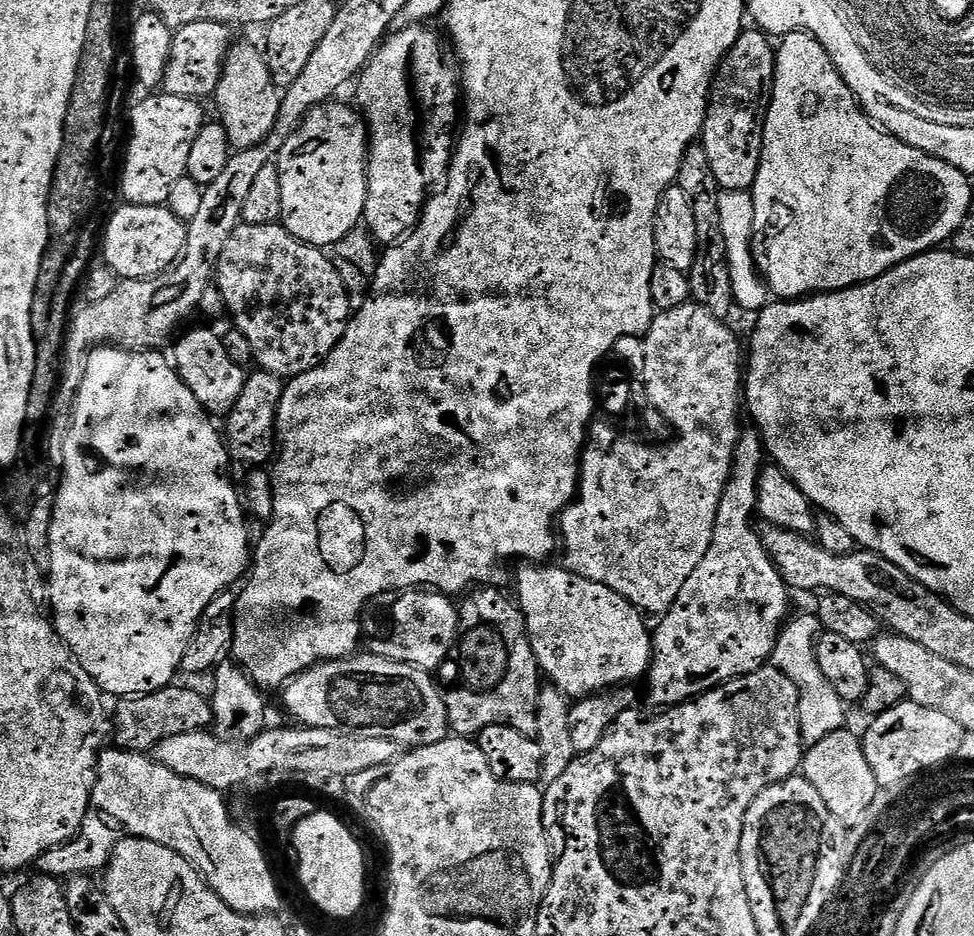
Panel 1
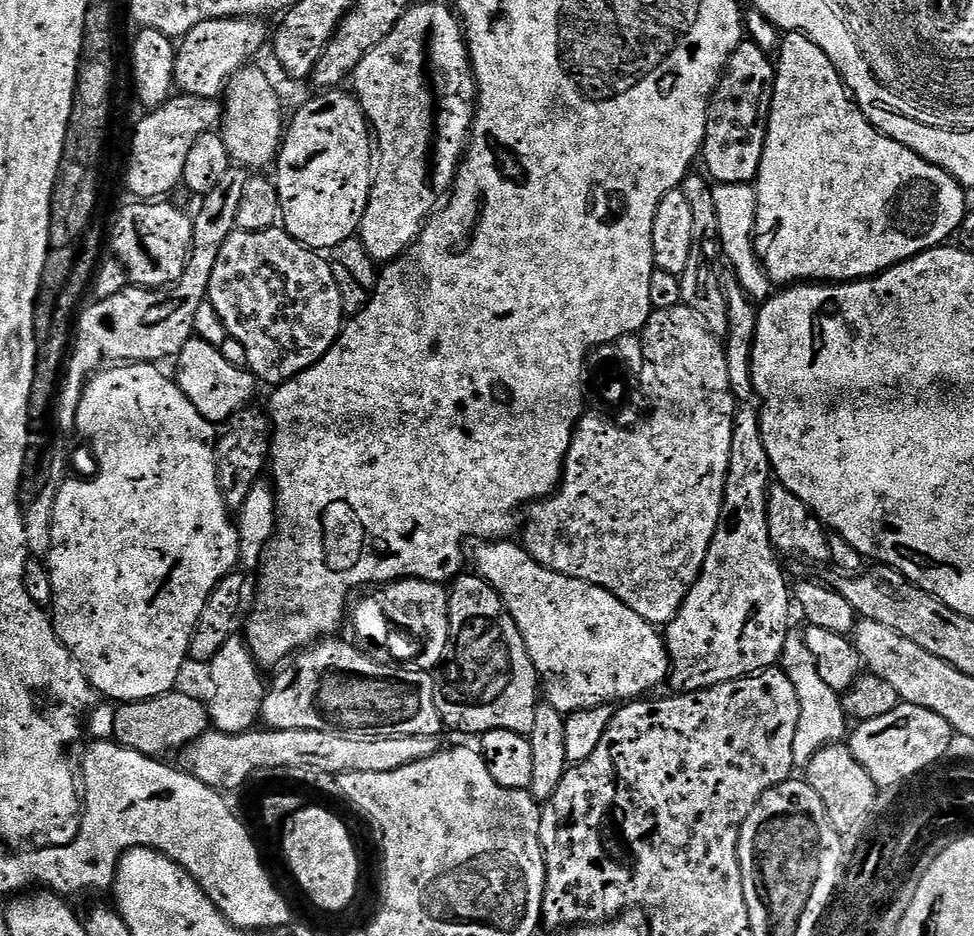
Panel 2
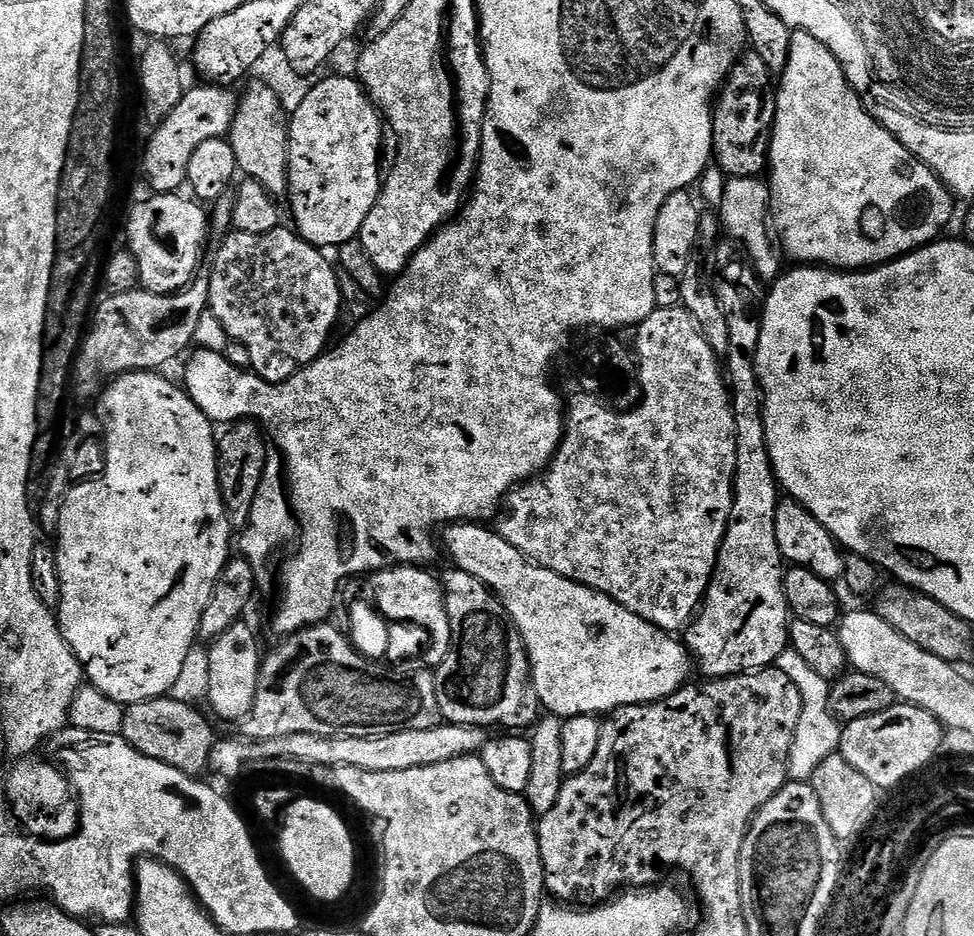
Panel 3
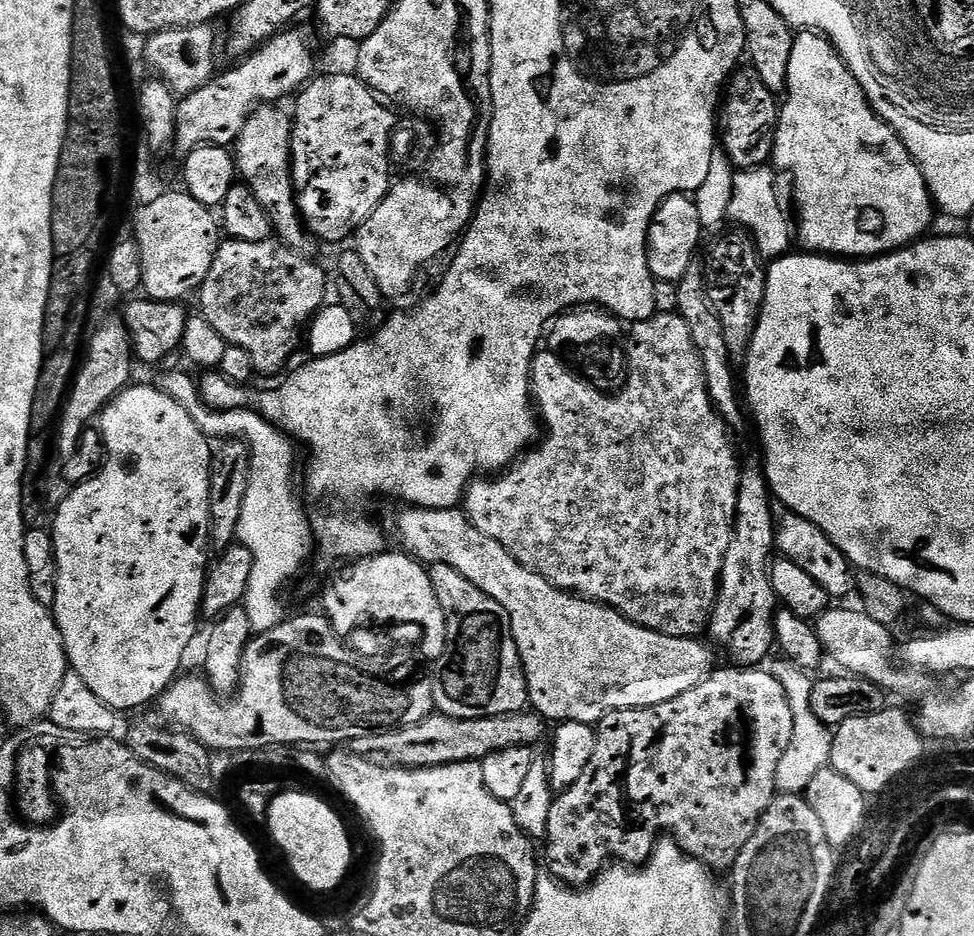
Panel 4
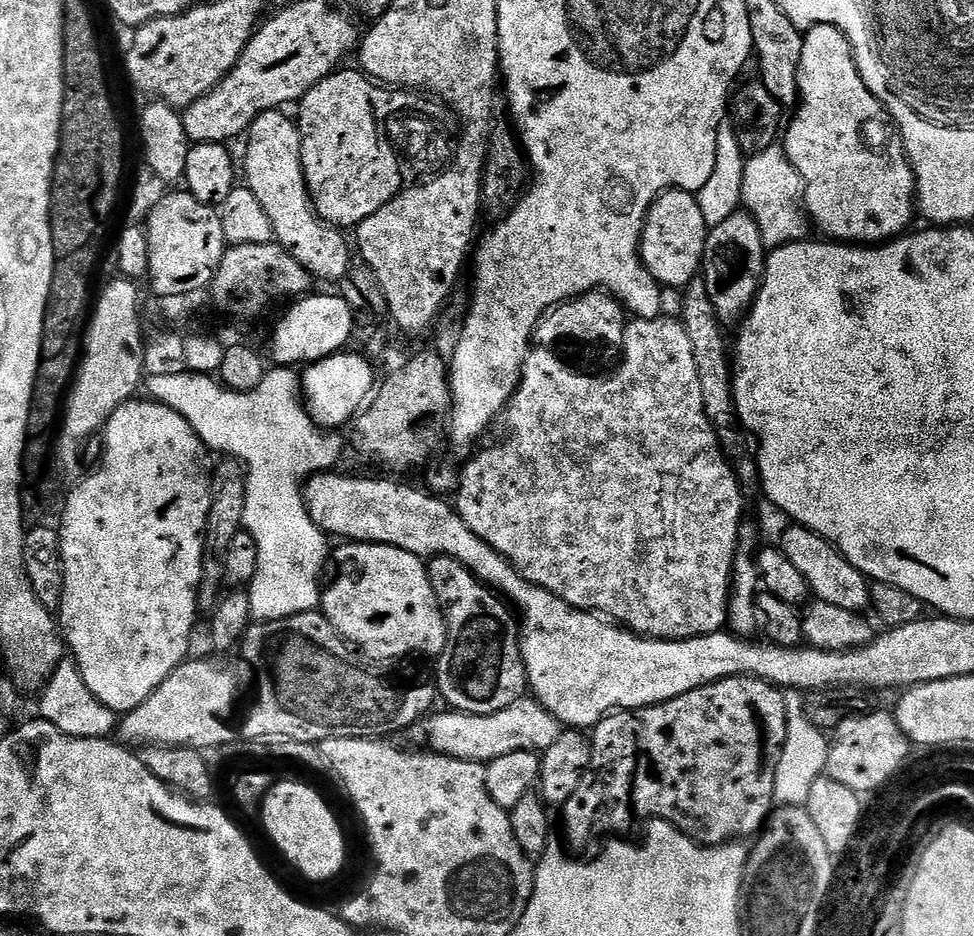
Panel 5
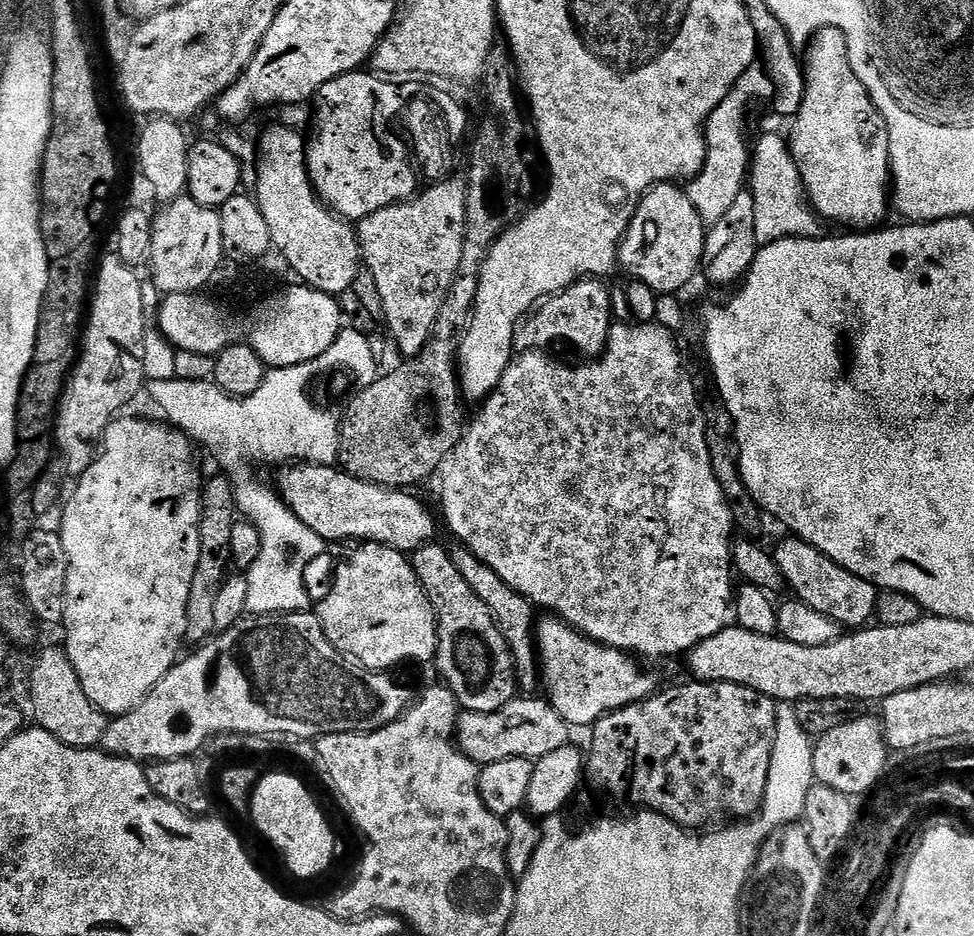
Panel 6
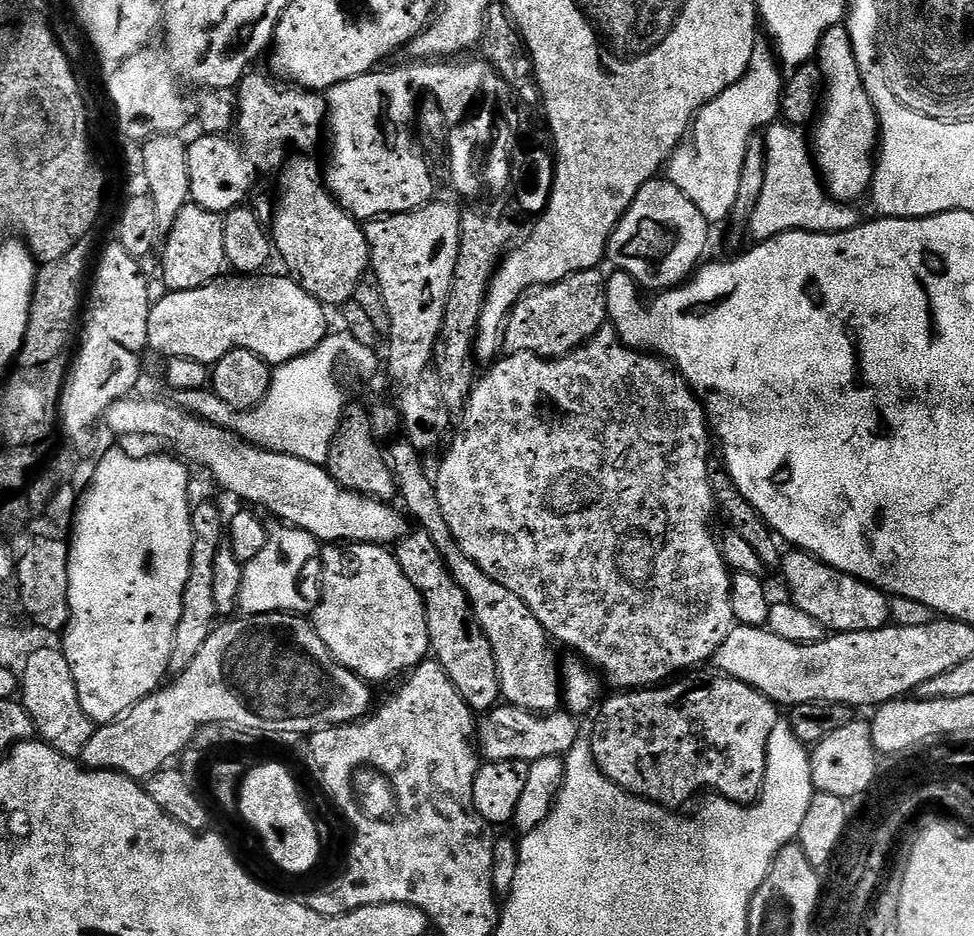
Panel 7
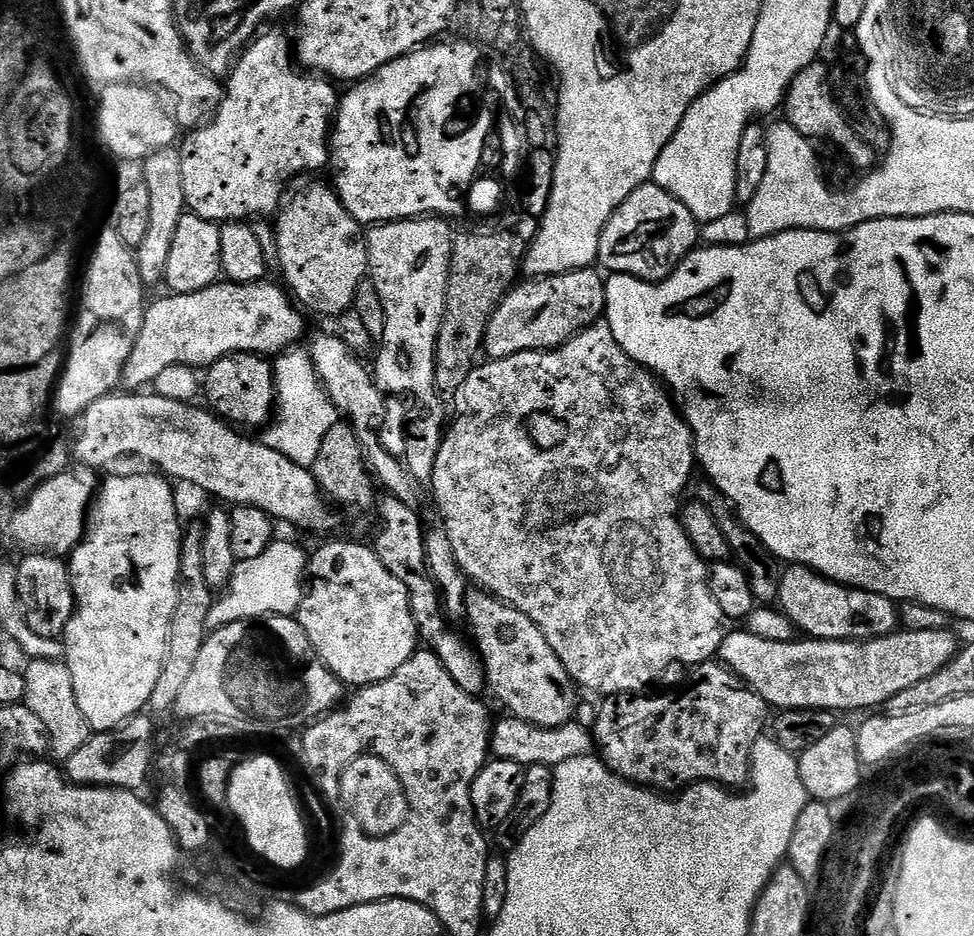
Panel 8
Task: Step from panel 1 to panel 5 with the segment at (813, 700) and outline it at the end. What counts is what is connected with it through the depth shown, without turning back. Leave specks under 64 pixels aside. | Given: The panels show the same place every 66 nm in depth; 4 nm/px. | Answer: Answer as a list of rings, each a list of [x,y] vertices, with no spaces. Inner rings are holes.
[[[788,690],[784,692],[786,702],[786,738],[776,763],[776,777],[774,790],[776,800],[784,806],[804,806],[810,798],[810,786],[819,776],[825,775],[828,767],[828,742],[829,737],[816,728],[806,716],[804,709],[804,696],[799,691]]]

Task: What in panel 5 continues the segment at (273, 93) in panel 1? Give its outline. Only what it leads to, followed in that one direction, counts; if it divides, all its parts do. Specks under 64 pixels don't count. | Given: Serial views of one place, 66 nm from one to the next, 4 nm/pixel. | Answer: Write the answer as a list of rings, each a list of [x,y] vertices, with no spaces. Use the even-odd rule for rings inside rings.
[[[273,110],[271,112],[263,112],[261,116],[257,118],[248,127],[246,133],[246,141],[248,140],[248,145],[244,148],[244,176],[246,179],[246,187],[254,194],[254,198],[258,198],[259,205],[262,206],[262,210],[266,212],[266,218],[270,220],[270,226],[272,227],[272,234],[275,240],[275,243],[279,244],[281,247],[285,248],[290,255],[298,261],[305,269],[308,271],[309,275],[312,278],[315,278],[317,281],[320,280],[335,280],[335,282],[340,282],[347,277],[348,269],[350,267],[350,259],[348,260],[348,244],[344,241],[345,233],[341,229],[324,223],[316,214],[315,208],[312,206],[312,198],[308,195],[308,183],[304,180],[304,167],[302,166],[302,154],[300,153],[300,129],[298,127],[297,121],[292,120],[287,116],[287,111],[284,110]]]

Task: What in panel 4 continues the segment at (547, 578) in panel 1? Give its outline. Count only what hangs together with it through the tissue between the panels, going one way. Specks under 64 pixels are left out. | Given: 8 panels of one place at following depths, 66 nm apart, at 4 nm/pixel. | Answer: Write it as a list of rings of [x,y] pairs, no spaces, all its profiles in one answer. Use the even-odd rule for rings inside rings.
[[[401,507],[396,516],[396,536],[401,540],[403,551],[425,566],[449,564],[462,574],[482,594],[490,594],[506,610],[522,658],[522,666],[528,683],[528,703],[548,722],[582,722],[599,725],[605,716],[621,712],[623,708],[649,708],[678,694],[686,694],[694,686],[708,679],[714,671],[712,652],[703,644],[703,639],[686,636],[667,636],[627,620],[624,615],[606,604],[577,596],[574,592],[563,592],[542,574],[522,566],[502,542],[486,538],[478,526],[468,520],[459,507],[413,508]]]

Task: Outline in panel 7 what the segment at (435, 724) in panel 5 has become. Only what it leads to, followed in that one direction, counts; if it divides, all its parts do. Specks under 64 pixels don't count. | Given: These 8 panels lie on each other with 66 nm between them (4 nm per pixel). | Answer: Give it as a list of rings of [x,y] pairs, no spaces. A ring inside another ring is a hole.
[[[505,703],[481,715],[478,720],[478,752],[485,761],[506,762],[507,760],[533,761],[568,755],[574,742],[581,739],[582,732],[576,725],[577,717],[567,710],[558,712],[527,712]],[[504,707],[504,708],[503,708]]]

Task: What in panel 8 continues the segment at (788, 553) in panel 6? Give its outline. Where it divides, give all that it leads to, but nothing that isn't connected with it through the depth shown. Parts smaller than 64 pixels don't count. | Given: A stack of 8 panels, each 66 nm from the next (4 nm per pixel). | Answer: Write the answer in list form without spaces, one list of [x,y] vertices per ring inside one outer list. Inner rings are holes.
[[[789,564],[784,568],[778,604],[793,625],[813,640],[877,640],[879,636],[897,631],[900,624],[897,601],[839,584],[801,564]]]

